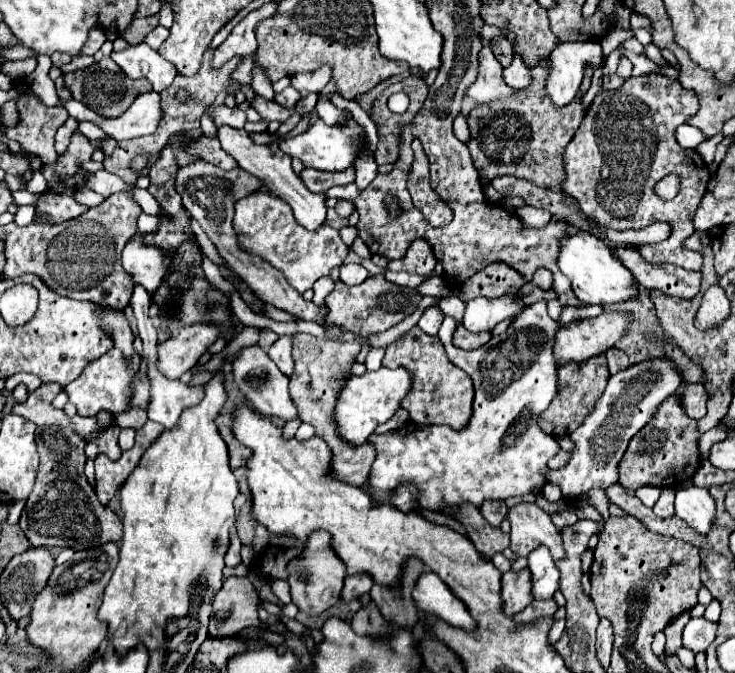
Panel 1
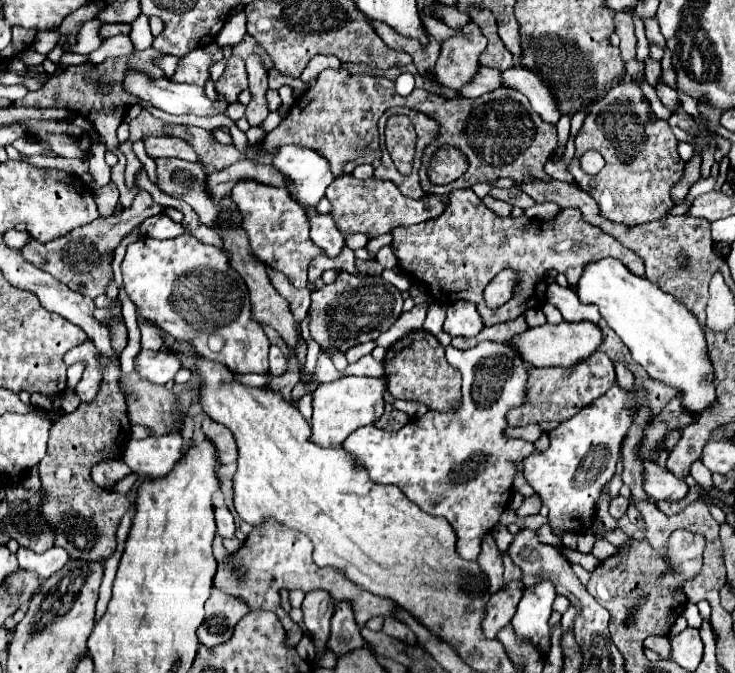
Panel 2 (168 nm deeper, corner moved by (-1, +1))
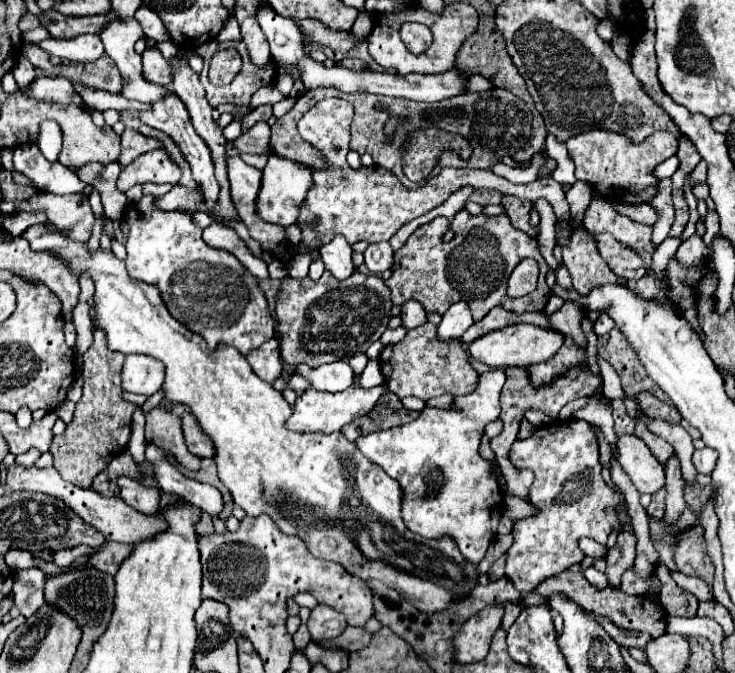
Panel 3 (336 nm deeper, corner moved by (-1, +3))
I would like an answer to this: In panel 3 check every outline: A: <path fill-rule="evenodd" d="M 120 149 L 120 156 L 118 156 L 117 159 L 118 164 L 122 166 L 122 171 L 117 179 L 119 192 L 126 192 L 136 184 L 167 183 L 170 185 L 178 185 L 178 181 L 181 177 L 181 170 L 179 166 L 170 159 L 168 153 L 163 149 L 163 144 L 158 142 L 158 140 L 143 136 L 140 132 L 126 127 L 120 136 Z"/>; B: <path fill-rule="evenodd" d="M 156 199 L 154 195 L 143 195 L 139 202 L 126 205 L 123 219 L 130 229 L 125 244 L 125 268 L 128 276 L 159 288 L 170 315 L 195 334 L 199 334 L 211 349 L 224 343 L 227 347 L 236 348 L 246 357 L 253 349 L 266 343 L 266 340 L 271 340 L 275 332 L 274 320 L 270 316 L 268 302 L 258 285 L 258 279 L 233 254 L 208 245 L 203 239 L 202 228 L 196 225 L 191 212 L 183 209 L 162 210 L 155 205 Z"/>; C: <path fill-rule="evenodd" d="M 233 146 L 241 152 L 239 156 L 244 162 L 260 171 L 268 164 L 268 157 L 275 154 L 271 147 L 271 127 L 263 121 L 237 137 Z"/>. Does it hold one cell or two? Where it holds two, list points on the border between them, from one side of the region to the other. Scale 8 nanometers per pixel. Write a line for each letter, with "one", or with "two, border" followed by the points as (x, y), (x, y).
A: two, border (162, 149), (154, 148), (145, 151), (122, 167)
B: one
C: two, border (241, 153), (246, 151), (254, 154), (265, 153), (268, 156)

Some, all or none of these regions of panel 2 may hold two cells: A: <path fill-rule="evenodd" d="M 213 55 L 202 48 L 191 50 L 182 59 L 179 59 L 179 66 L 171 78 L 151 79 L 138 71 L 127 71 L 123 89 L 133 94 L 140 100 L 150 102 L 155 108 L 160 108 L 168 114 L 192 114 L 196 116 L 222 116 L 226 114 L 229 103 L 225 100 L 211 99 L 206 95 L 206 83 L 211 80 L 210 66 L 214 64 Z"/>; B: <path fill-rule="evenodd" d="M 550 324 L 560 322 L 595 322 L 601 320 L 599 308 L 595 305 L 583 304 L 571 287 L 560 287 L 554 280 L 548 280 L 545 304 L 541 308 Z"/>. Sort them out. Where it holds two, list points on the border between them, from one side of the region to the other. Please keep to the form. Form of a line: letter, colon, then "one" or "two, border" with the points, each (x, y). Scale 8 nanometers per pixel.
A: two, border (169, 79), (175, 82), (186, 82), (203, 86)
B: two, border (545, 301), (551, 303), (561, 313), (564, 320)

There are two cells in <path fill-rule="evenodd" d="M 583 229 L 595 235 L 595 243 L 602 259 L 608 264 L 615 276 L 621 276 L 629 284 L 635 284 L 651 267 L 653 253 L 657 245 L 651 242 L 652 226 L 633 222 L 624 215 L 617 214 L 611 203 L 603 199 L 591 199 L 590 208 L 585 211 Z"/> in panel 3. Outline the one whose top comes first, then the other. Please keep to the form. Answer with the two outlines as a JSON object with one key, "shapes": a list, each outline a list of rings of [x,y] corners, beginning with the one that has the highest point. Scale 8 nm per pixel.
{"shapes":[[[[591,199],[590,208],[585,211],[583,229],[589,234],[609,233],[615,240],[632,248],[650,268],[657,245],[651,242],[652,226],[633,222],[624,215],[617,214],[611,203],[603,199]]],[[[612,234],[595,235],[595,243],[611,272],[614,272],[615,276],[621,276],[629,284],[635,284],[648,270],[638,252],[615,240]]]]}

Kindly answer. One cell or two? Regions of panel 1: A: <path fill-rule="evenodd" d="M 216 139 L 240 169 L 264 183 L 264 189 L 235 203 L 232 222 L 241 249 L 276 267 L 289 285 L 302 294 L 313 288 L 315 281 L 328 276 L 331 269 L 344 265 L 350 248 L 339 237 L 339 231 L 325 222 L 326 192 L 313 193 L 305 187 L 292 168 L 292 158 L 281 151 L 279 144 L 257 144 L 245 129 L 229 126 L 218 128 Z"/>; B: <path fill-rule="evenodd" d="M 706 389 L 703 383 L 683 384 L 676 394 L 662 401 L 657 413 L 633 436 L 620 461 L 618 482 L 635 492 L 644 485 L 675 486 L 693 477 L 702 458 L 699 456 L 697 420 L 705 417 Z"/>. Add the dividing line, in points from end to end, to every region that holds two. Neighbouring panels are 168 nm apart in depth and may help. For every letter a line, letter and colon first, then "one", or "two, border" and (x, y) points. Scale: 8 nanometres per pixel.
A: two, border (264, 189), (282, 198), (290, 206), (294, 218), (306, 230), (313, 231), (326, 224)
B: two, border (677, 393), (677, 399), (684, 412), (696, 420)

